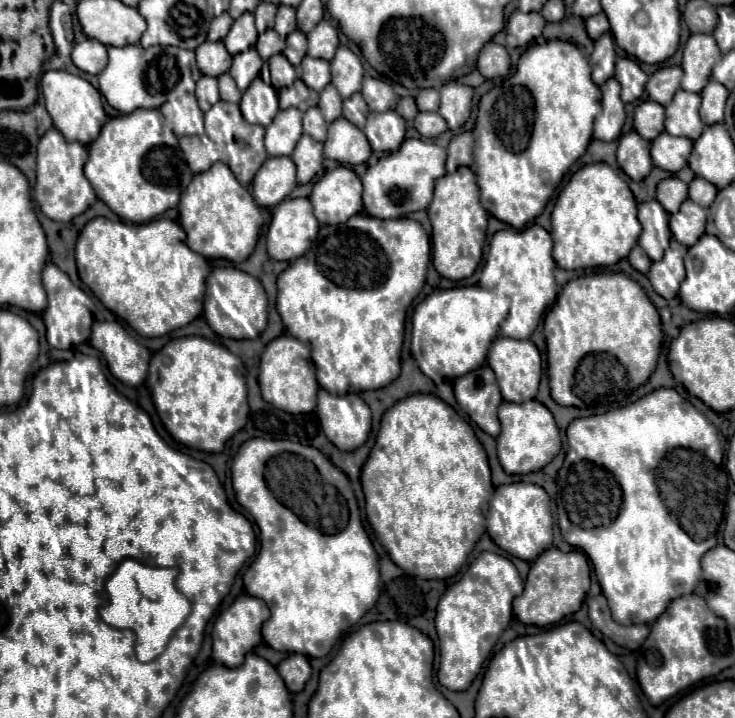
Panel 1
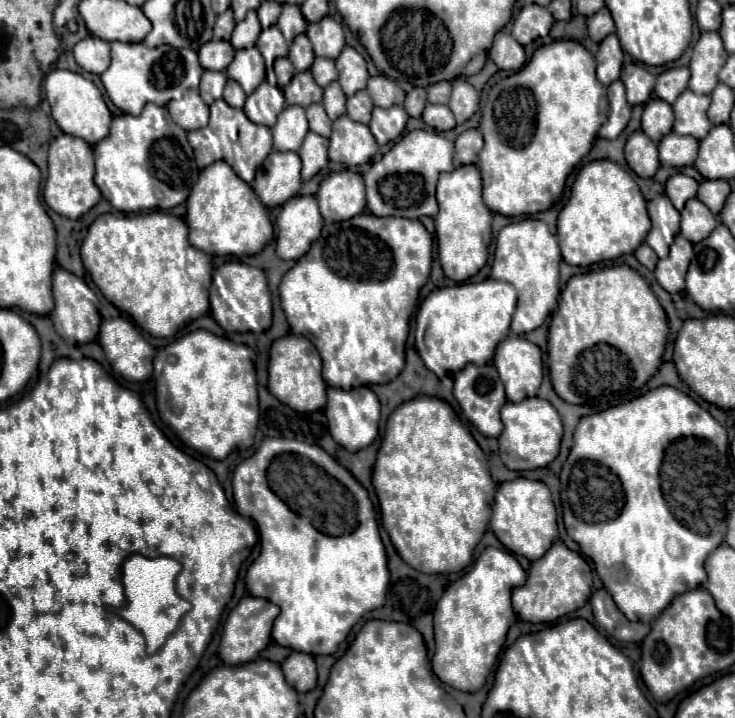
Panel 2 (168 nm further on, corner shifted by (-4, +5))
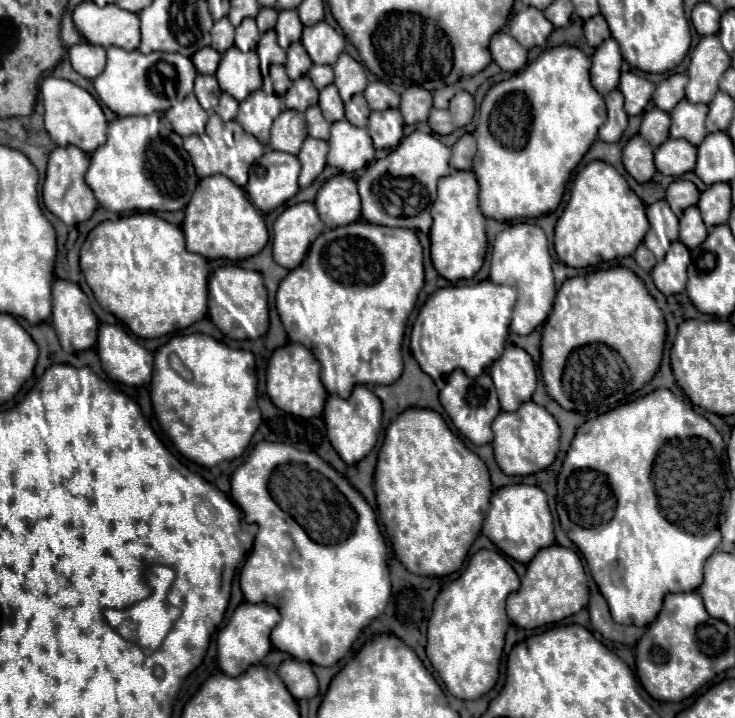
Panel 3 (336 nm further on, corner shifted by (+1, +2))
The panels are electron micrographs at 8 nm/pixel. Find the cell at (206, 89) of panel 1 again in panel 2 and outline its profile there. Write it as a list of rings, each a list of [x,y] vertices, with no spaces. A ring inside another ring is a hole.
[[[204,71],[202,81],[200,81],[200,97],[202,97],[208,105],[212,105],[216,99],[222,97],[224,83],[226,83],[226,75],[224,75],[224,73]]]

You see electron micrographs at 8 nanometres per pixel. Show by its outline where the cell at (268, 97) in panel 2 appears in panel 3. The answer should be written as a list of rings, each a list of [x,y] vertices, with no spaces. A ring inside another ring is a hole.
[[[257,90],[239,104],[236,120],[261,144],[269,144],[269,130],[279,112],[281,112],[279,96]]]

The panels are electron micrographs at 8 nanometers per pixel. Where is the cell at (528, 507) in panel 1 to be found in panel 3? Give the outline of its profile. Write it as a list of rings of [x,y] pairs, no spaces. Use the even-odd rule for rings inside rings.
[[[513,484],[493,492],[491,508],[483,522],[483,534],[509,558],[527,564],[535,552],[555,542],[553,516],[547,506],[547,494],[539,486]]]

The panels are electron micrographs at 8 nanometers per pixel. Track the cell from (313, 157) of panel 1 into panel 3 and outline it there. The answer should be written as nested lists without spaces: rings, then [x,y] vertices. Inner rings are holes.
[[[307,138],[301,146],[301,152],[297,154],[301,162],[301,174],[299,174],[299,186],[307,188],[311,182],[323,172],[325,168],[325,156],[327,156],[327,142],[317,138]]]

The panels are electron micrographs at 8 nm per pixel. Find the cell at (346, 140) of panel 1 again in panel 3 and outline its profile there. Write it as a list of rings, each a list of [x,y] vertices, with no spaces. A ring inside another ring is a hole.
[[[347,120],[331,124],[327,164],[343,172],[357,172],[375,158],[371,136],[365,128],[357,128]]]

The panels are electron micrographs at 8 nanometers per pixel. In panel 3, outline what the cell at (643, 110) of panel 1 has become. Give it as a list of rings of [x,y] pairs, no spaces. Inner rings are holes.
[[[649,108],[643,114],[643,122],[639,128],[639,134],[653,146],[657,148],[659,144],[663,144],[669,138],[669,124],[671,118],[667,112],[659,110],[659,108]]]

